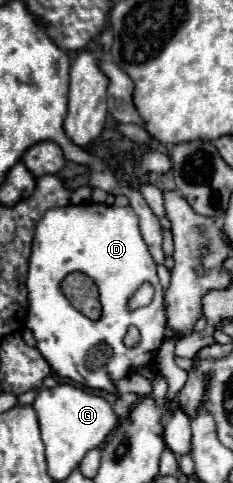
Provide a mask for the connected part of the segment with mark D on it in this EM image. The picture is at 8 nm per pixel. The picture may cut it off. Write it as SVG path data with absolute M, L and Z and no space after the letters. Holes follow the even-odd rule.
M68 203L64 207L48 209L36 225L26 287L26 327L32 331L36 347L44 359L48 359L50 367L60 377L72 379L74 383L116 393L112 381L126 377L134 363L152 363L164 341L164 289L156 275L156 263L140 235L138 217L130 205L116 207L100 203ZM74 271L92 277L98 285L102 301L100 321L90 321L64 297L60 287L62 277ZM142 283L152 283L154 299L148 307L138 307L132 311L128 309L128 301L134 295L136 285ZM130 325L138 327L142 335L140 345L134 349L128 349L122 343L122 337Z

